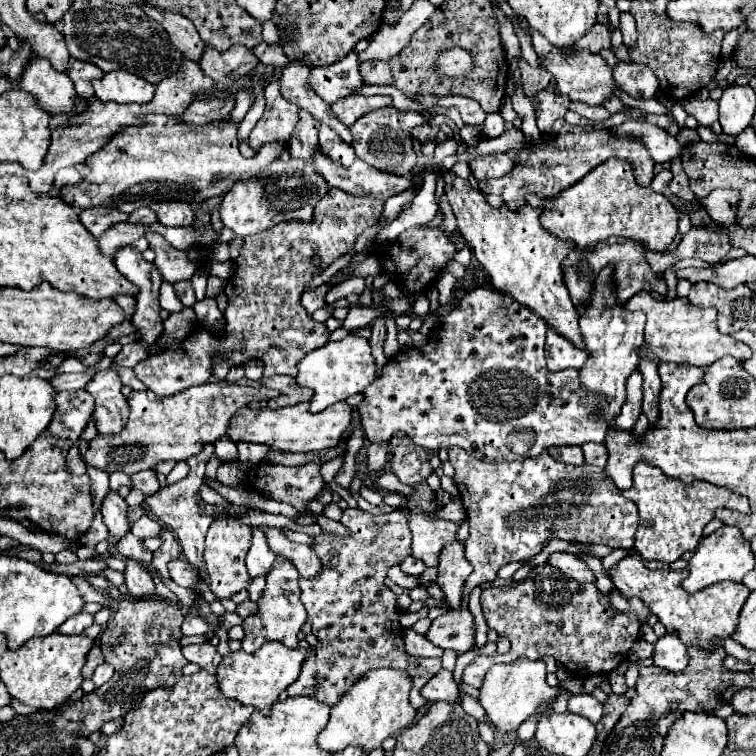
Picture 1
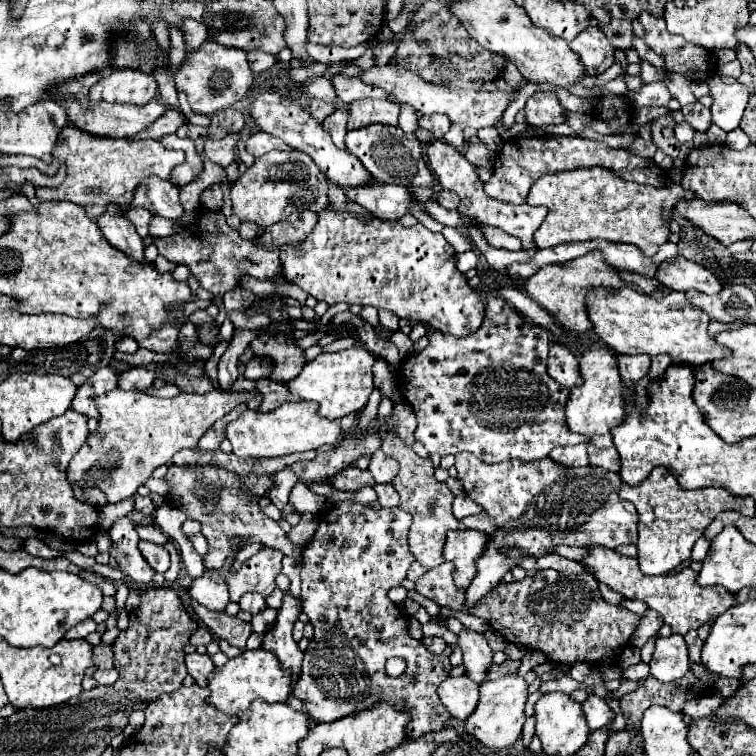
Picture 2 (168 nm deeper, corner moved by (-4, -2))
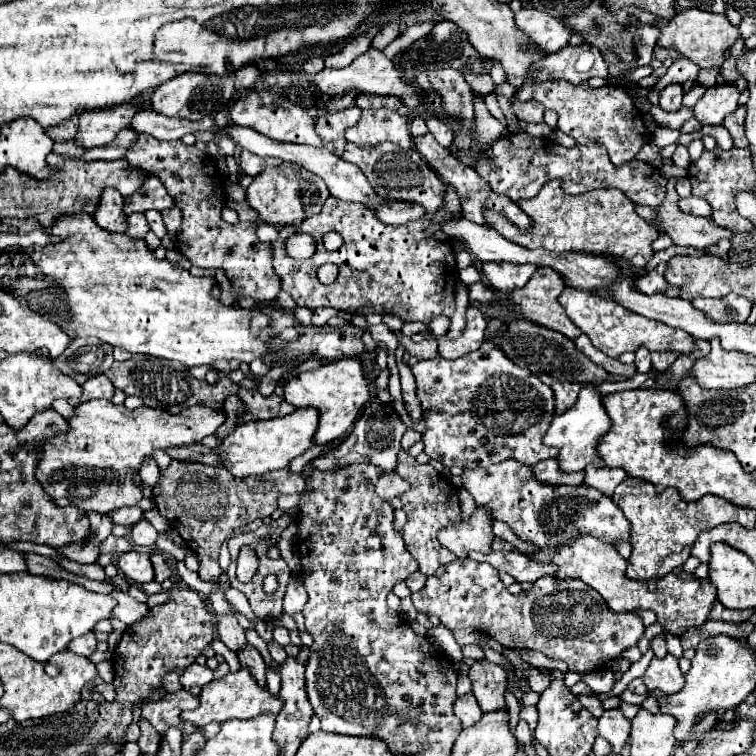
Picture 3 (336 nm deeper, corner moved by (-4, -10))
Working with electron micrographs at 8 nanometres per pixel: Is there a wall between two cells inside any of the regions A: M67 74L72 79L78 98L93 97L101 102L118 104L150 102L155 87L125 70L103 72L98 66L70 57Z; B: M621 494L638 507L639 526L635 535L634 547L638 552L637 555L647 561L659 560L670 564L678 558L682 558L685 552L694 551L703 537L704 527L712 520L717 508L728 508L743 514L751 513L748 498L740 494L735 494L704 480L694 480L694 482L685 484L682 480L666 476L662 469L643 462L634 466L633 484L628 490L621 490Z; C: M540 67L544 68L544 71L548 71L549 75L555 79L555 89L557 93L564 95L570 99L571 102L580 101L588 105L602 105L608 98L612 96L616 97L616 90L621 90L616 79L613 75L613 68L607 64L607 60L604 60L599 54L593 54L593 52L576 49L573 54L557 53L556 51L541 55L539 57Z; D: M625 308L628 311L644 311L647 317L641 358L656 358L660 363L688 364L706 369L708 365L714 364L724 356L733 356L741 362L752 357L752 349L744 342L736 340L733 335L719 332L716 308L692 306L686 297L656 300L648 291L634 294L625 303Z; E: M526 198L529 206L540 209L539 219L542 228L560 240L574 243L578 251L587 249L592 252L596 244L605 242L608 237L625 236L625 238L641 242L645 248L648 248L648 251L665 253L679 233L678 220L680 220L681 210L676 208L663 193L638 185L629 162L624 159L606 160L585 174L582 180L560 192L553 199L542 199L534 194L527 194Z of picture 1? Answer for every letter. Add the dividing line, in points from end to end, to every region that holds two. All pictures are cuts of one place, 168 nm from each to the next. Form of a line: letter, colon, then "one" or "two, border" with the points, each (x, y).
A: two, border (105, 74), (91, 82), (94, 97)
B: one
C: one
D: one
E: one

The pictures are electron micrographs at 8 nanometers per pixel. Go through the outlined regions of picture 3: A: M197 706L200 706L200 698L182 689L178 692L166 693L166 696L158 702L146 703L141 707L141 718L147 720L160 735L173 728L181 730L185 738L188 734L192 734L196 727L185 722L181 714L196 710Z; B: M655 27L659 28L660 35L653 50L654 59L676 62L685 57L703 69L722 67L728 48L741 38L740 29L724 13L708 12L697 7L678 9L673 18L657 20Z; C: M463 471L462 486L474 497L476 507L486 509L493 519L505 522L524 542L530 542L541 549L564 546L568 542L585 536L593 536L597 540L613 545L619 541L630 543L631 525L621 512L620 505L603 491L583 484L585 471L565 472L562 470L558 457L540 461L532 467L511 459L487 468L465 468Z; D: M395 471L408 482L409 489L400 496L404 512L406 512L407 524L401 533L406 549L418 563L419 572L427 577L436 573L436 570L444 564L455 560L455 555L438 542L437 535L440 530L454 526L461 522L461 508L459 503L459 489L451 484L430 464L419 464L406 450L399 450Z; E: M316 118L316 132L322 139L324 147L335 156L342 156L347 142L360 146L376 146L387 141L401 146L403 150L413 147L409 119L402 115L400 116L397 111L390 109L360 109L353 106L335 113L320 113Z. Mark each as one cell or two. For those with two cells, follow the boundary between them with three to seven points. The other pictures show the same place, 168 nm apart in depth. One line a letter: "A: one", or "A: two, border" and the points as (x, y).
A: one
B: two, border (657, 45), (675, 49), (683, 56)
C: two, border (531, 467), (531, 471), (541, 481), (553, 484), (582, 484)
D: one
E: two, border (361, 109), (356, 123), (344, 133), (347, 141)

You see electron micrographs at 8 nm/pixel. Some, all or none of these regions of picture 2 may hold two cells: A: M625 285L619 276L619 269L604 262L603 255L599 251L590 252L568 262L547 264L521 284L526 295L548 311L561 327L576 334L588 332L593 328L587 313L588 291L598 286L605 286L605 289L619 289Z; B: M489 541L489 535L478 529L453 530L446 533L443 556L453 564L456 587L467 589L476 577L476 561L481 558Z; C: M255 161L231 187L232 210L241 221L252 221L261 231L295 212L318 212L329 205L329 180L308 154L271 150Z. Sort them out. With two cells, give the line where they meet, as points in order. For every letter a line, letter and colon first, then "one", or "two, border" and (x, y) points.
A: one
B: one
C: one

